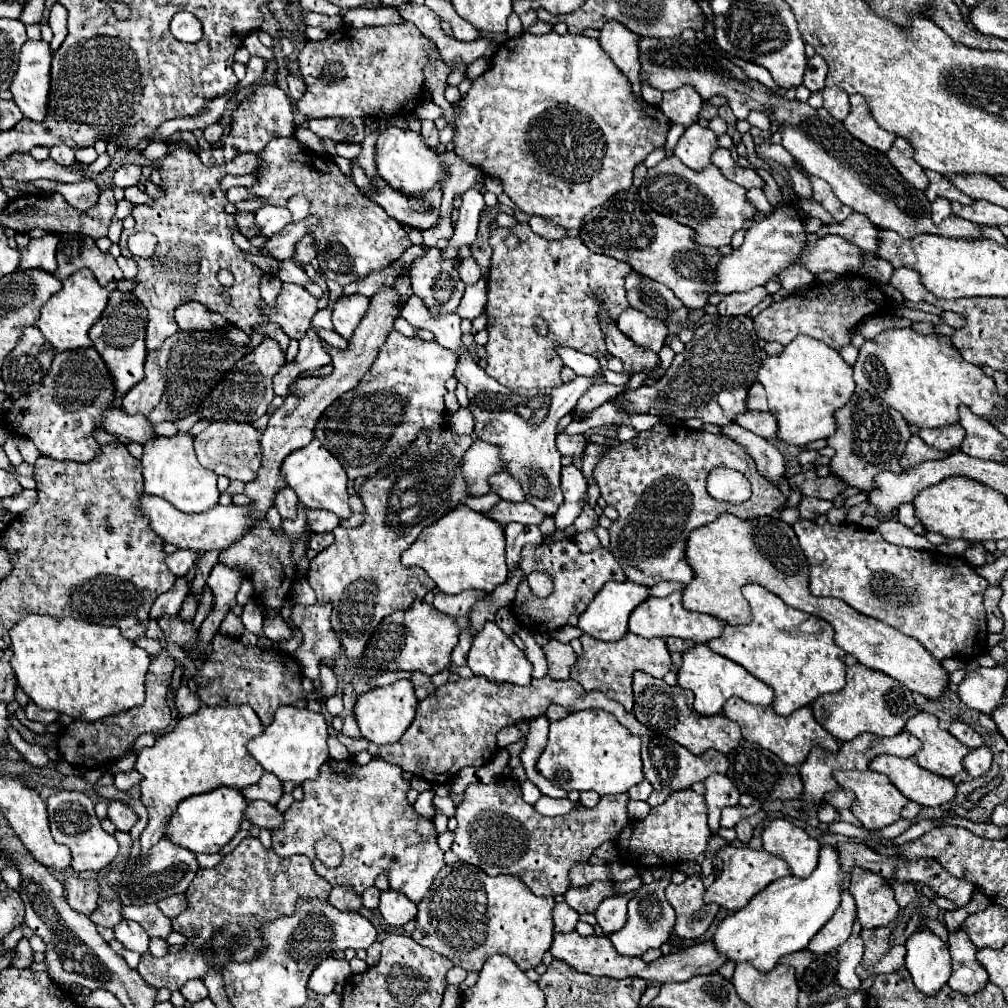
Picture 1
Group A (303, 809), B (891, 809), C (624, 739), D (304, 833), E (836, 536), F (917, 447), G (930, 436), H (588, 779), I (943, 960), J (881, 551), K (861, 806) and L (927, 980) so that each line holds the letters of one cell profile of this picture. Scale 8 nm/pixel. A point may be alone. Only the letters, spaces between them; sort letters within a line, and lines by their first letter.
A D
B K
C H
E J
F
G
I L

